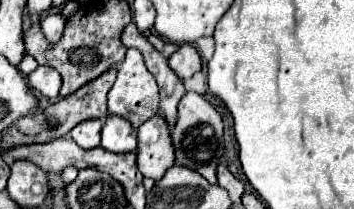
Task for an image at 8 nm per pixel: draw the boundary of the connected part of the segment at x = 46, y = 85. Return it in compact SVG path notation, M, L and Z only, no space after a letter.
M39 66L37 70L33 70L27 76L27 80L29 80L29 86L39 90L43 96L47 96L47 98L59 98L61 76L59 76L59 72L55 72L55 68Z

